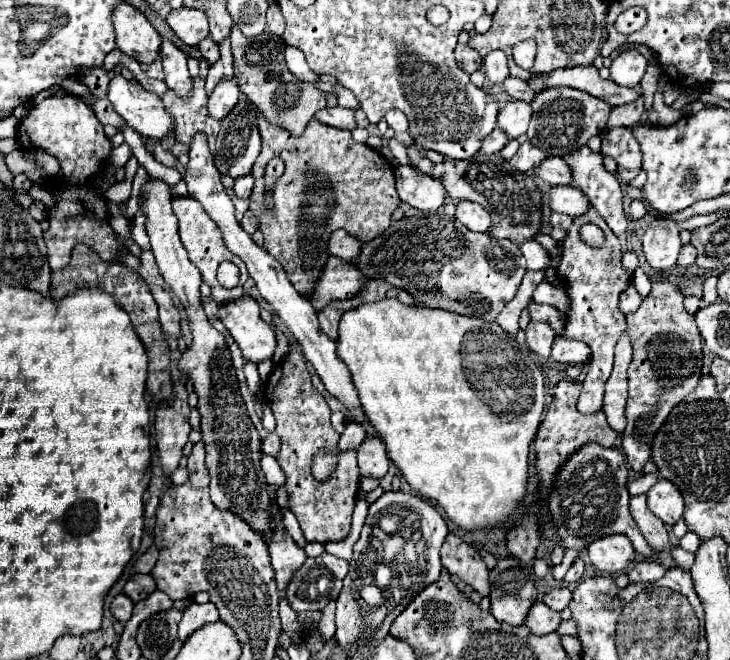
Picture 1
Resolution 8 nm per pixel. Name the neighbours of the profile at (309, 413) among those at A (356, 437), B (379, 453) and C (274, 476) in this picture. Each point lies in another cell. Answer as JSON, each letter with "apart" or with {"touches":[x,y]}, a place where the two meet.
{"A":{"touches":[342,450]},"B":{"touches":[357,462]},"C":{"touches":[281,469]}}

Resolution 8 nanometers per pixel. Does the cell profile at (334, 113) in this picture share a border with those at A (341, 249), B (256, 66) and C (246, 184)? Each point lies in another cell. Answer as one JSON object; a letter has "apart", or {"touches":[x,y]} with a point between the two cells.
{"A":"apart","B":{"touches":[318,111]},"C":"apart"}

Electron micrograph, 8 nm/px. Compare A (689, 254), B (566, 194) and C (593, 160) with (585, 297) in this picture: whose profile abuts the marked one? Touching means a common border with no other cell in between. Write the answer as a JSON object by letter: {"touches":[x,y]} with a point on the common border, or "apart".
{"A":"apart","B":{"touches":[582,213]},"C":{"touches":[604,220]}}

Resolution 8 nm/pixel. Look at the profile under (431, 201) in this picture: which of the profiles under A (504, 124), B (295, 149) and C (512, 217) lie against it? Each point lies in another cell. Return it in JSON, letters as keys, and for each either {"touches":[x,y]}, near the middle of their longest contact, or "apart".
{"A":"apart","B":{"touches":[395,186]},"C":{"touches":[427,175]}}

